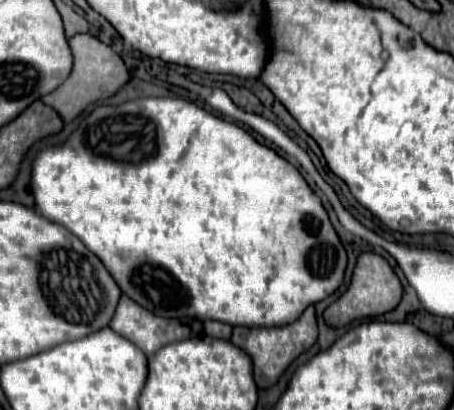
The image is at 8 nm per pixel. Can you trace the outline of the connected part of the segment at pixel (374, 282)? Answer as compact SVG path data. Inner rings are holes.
M363 252L359 254L357 258L357 264L355 264L355 270L353 270L353 276L351 276L351 284L347 288L347 292L335 300L325 312L323 312L323 318L327 322L327 326L331 328L339 328L339 326L345 326L349 322L353 322L355 318L367 318L367 316L381 316L389 310L393 310L399 300L401 300L401 282L399 278L395 276L395 272L391 270L389 262L385 258L381 258L379 254L373 254L373 252ZM377 302L379 302L379 314L377 314Z

